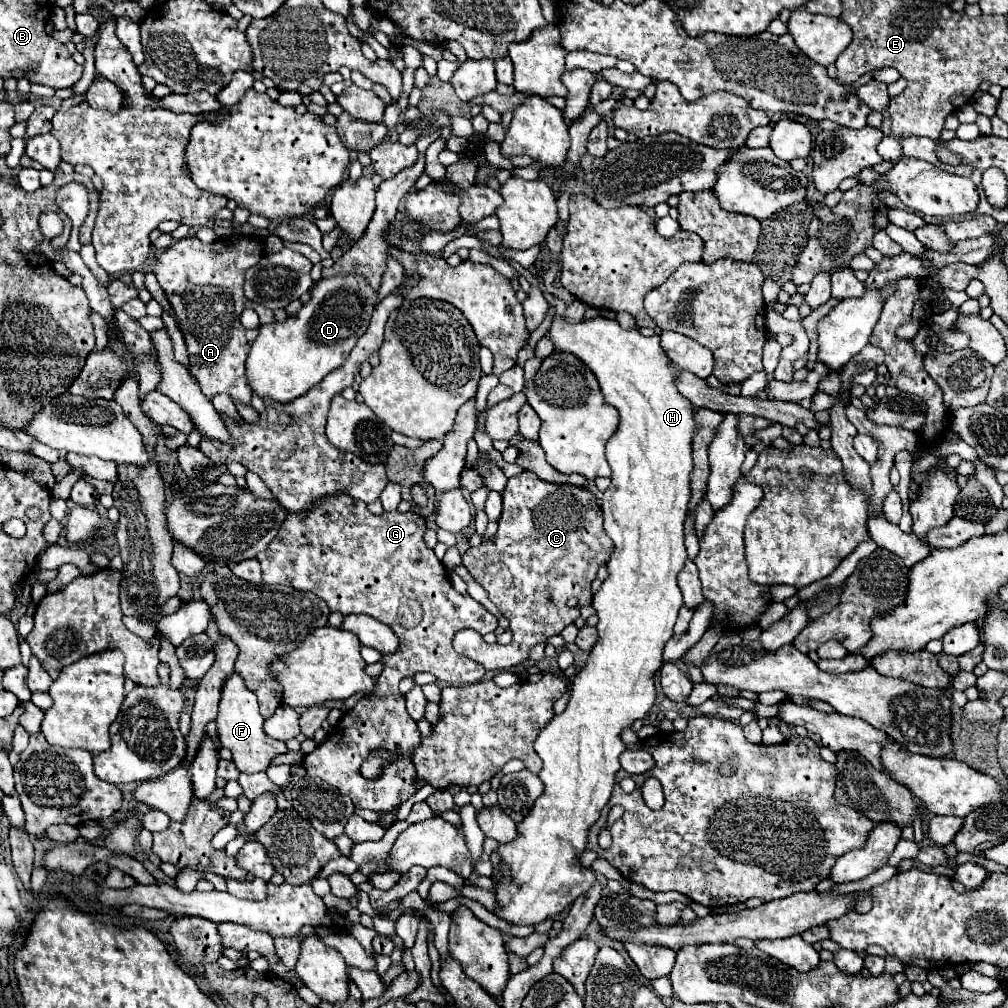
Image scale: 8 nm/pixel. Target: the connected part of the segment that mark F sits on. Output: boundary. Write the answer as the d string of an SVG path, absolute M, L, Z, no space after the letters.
M232 672L222 686L222 698L220 698L218 716L216 716L216 728L218 728L218 736L220 736L222 746L232 752L236 768L244 774L262 772L270 766L270 760L274 756L288 752L284 742L272 740L270 736L266 736L262 722L264 722L264 718L258 712L256 694L246 688L246 682L238 672Z

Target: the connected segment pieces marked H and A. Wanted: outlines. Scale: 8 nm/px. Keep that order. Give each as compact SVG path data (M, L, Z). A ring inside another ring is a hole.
M554 296L554 314L546 338L554 344L554 352L572 354L582 360L600 382L604 398L620 412L620 426L606 444L606 458L612 468L612 484L602 496L604 530L614 542L614 552L608 562L608 578L594 594L594 610L598 614L598 642L580 674L576 674L568 706L562 714L540 732L534 742L538 756L544 762L538 774L544 782L544 794L534 802L528 818L518 824L520 838L498 848L502 860L512 870L512 880L500 876L496 882L496 898L500 910L496 914L512 924L538 924L548 916L560 914L580 894L586 894L596 876L590 868L580 866L580 854L586 848L588 828L600 816L600 810L610 800L614 790L614 774L620 768L620 754L626 744L620 740L622 728L628 728L636 718L644 718L656 698L654 676L662 666L664 644L672 638L672 628L682 606L682 594L676 584L678 572L686 564L684 520L692 496L690 478L694 470L692 440L698 432L692 402L678 392L678 370L660 348L660 338L642 336L638 330L626 330L616 320L596 316L584 322L570 324L564 318L568 304Z
M228 236L212 244L202 244L198 238L184 238L164 250L154 266L154 274L172 300L174 314L186 340L190 374L200 384L202 392L212 400L216 394L228 394L234 402L250 404L252 390L244 378L244 362L258 330L246 330L240 324L244 308L254 308L260 324L274 322L274 310L248 302L242 292L244 272L264 256L264 246L256 238Z

